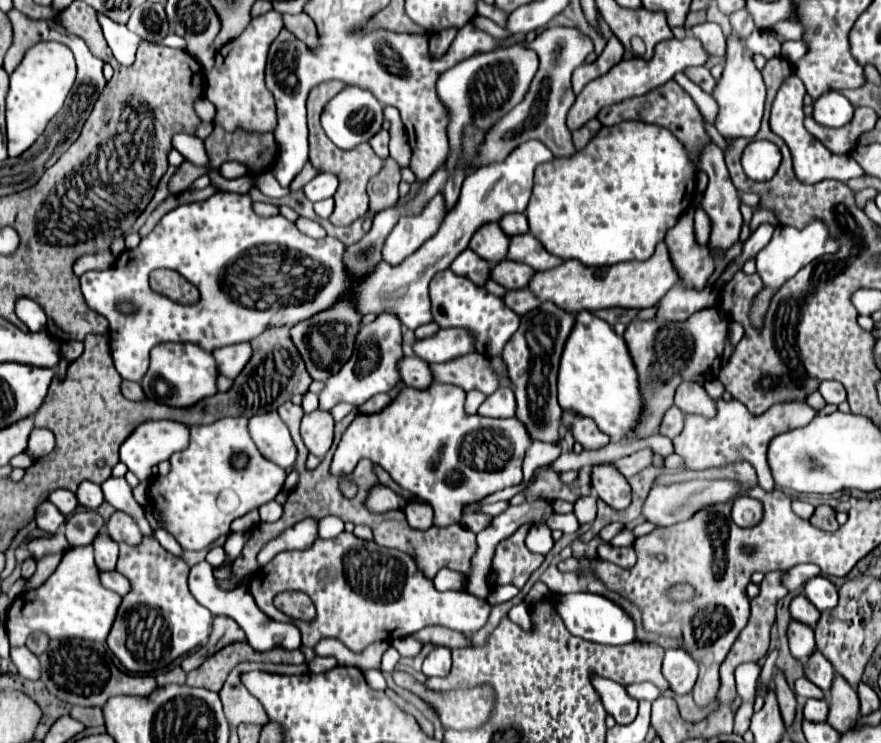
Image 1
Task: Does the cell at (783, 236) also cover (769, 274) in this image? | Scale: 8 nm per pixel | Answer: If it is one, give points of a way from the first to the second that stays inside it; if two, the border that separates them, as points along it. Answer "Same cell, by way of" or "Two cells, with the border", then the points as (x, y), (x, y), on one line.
Same cell, by way of (778, 262)

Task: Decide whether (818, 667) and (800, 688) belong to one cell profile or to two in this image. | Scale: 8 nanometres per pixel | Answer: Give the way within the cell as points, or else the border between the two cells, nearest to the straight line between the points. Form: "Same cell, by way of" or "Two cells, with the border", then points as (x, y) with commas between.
Two cells, with the border (805, 676), (812, 683), (814, 683), (814, 685), (817, 685), (827, 696)

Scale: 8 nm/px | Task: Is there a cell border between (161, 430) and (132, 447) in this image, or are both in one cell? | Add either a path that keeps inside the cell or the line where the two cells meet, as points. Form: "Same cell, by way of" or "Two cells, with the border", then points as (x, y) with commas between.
Same cell, by way of (150, 448)

